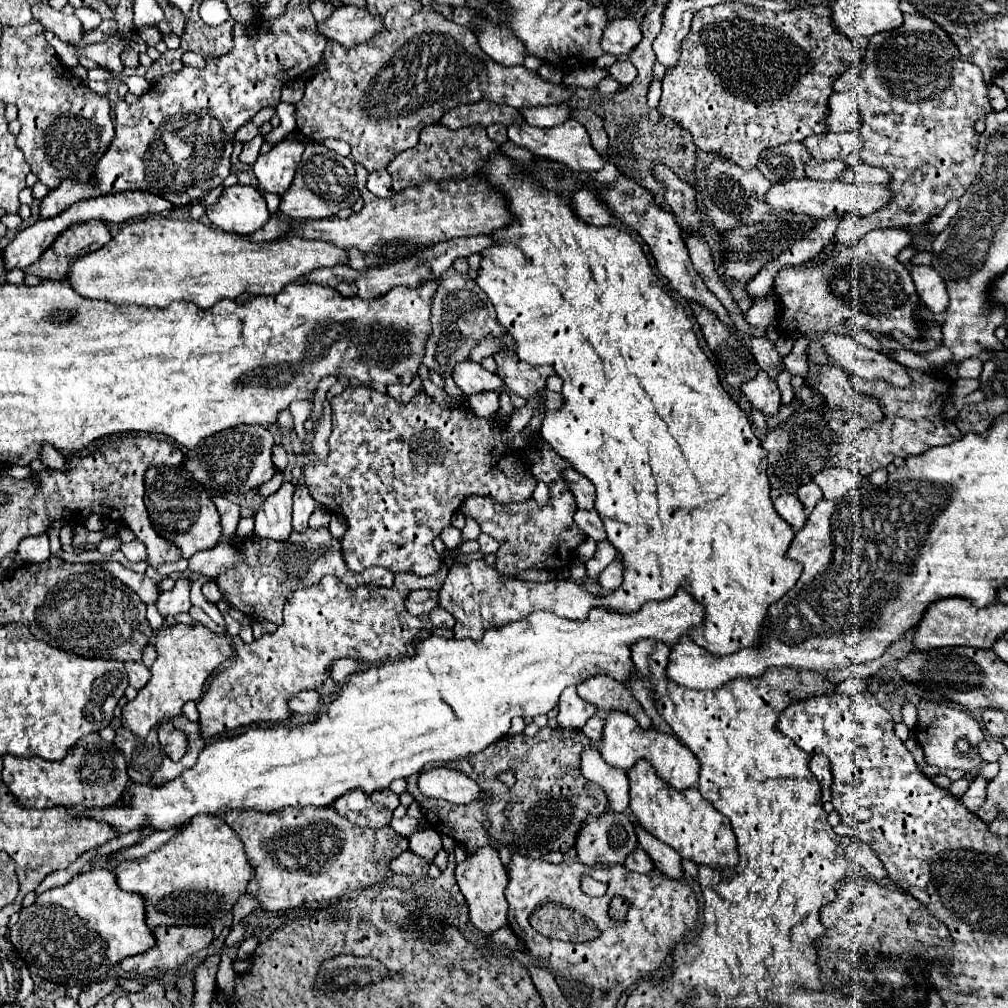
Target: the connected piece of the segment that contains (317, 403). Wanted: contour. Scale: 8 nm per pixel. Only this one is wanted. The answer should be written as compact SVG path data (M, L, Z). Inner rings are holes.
M327 377L325 381L321 381L321 383L317 385L317 391L313 393L313 409L311 409L311 415L309 415L309 419L305 421L305 429L307 429L309 433L315 431L315 423L317 423L317 421L321 419L321 415L323 415L323 403L325 403L326 393L335 381L337 381L335 377Z

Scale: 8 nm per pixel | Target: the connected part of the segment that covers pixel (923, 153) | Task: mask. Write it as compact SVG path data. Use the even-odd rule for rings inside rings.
M905 13L905 23L899 29L877 33L869 39L863 69L849 87L849 93L855 93L861 117L859 133L863 149L859 155L863 163L881 167L891 175L891 183L887 183L887 187L895 193L895 197L883 205L883 209L877 209L867 217L855 217L855 213L851 213L841 219L835 231L835 241L847 247L855 245L873 229L923 225L929 217L941 213L951 197L961 197L975 179L973 155L977 153L979 141L979 133L975 131L977 115L991 111L983 71L977 65L971 65L971 61L957 59L949 51L949 45L939 41L939 27L921 13ZM941 49L947 49L947 53L943 55Z

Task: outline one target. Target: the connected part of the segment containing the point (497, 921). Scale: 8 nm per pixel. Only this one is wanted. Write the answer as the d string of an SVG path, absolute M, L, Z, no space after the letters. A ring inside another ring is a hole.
M481 847L475 855L467 857L463 863L457 865L455 869L455 877L459 883L461 893L467 899L469 905L469 917L471 923L483 933L483 935L491 935L497 929L507 925L507 897L505 897L505 889L507 889L507 869L503 867L499 853L493 847Z

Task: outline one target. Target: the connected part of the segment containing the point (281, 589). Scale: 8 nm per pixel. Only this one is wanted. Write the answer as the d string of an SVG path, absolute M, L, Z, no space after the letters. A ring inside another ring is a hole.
M307 529L305 533L293 531L287 541L271 541L253 535L241 549L247 553L245 563L219 575L217 585L233 609L255 619L261 617L281 625L287 595L299 587L315 585L323 575L333 575L349 587L357 585L357 575L347 569L339 549L339 539L331 537L329 529Z

